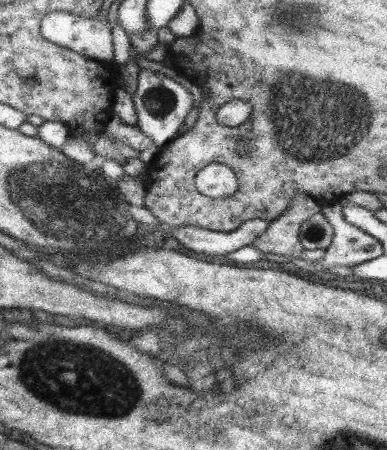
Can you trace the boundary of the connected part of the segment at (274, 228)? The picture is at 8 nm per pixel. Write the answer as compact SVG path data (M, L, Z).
M298 191L291 199L289 207L270 221L267 229L254 239L251 245L261 253L291 255L294 258L303 256L304 249L298 238L299 228L309 216L317 213L321 208L320 202Z

